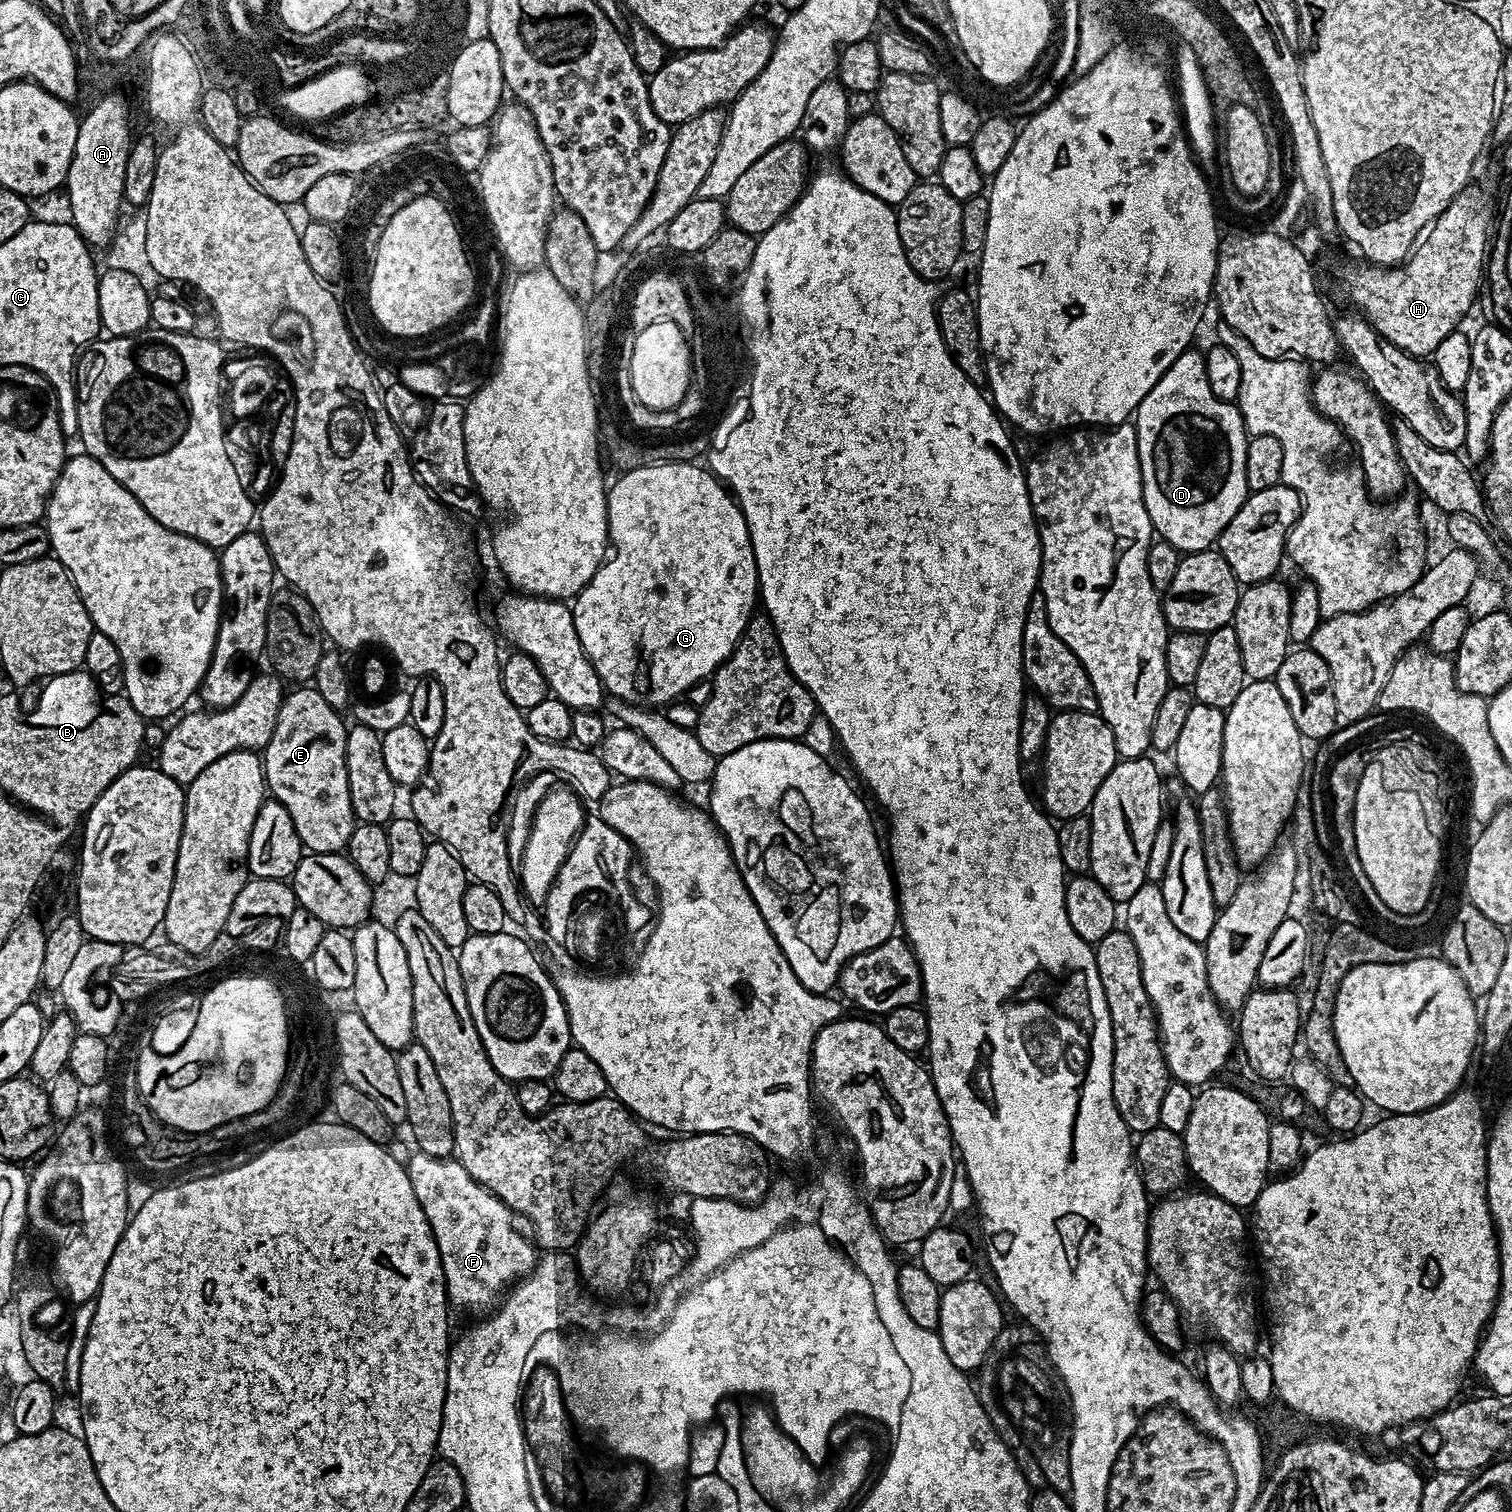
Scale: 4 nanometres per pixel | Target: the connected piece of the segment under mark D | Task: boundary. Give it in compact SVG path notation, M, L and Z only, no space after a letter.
M1203 351L1183 352L1172 363L1170 370L1158 378L1154 390L1142 398L1134 413L1134 423L1146 514L1150 514L1153 533L1182 554L1209 551L1250 495L1246 486L1246 446L1250 432L1244 427L1244 419L1235 403L1214 398L1214 390L1210 390L1210 382L1206 382Z

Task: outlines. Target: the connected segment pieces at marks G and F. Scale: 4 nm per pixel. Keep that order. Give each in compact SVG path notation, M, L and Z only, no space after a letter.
M696 462L651 464L617 475L618 478L613 484L611 481L607 489L610 555L600 565L592 581L576 595L571 605L574 630L578 630L582 650L586 650L598 678L604 683L605 693L643 708L659 709L661 706L679 701L697 682L709 679L734 651L736 643L742 638L749 620L758 608L760 579L756 573L756 559L752 549L750 530L746 526L746 518L735 496L728 491L727 487L717 480L707 467L699 468L698 465L699 463Z
M416 1150L413 1151L406 1167L410 1186L414 1186L418 1206L422 1206L426 1222L430 1222L430 1230L434 1234L434 1242L442 1258L449 1305L453 1309L461 1308L464 1312L487 1313L501 1299L505 1290L511 1289L517 1280L531 1273L538 1259L537 1245L520 1233L520 1228L516 1225L518 1217L508 1209L506 1202L502 1202L493 1192L486 1190L486 1186L474 1182L474 1178L466 1174L466 1166L462 1166L459 1160L446 1156L431 1156Z

